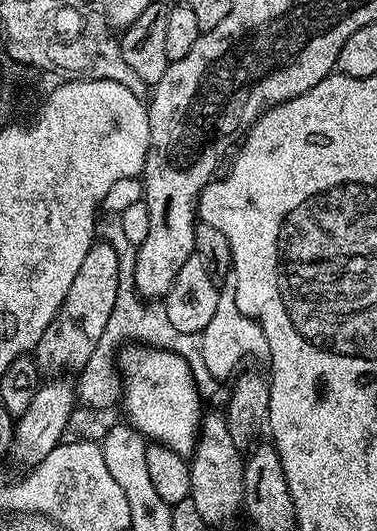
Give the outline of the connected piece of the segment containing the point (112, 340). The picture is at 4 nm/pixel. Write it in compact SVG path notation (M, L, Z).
M104 214L98 220L95 231L102 242L109 243L115 249L119 257L120 285L115 297L115 306L111 309L110 320L107 321L107 326L102 336L99 337L95 353L91 353L87 365L80 368L78 372L79 379L75 381L75 397L78 404L85 408L107 409L116 406L122 400L123 381L117 364L115 346L121 344L124 346L126 343L142 343L176 353L188 361L202 398L209 399L217 394L221 385L218 380L211 377L207 365L203 362L200 335L180 333L175 325L172 325L164 304L146 303L136 291L134 285L136 246L127 241L127 237L124 236L120 215Z

